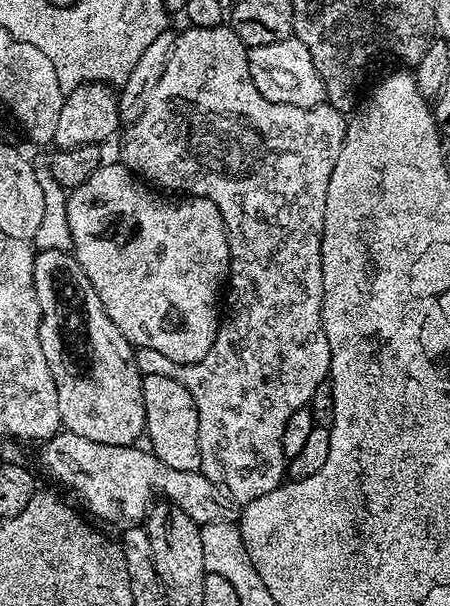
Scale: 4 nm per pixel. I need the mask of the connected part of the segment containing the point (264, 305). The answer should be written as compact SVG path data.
M228 26L189 27L173 40L173 48L169 50L169 58L161 68L161 76L157 84L144 96L143 106L136 112L137 120L129 127L125 140L121 143L120 162L134 176L142 175L161 187L174 187L181 193L196 193L217 206L229 237L229 269L227 272L227 291L229 287L229 316L220 320L217 338L211 349L197 363L181 365L176 368L175 378L182 387L189 390L193 399L193 407L197 410L197 453L199 471L210 484L222 487L238 505L244 505L271 493L283 482L283 459L281 438L285 432L285 422L301 407L306 406L313 396L318 394L317 387L326 382L329 373L329 348L319 338L319 315L309 308L309 295L305 292L305 283L301 280L301 270L305 267L305 218L309 215L309 206L313 203L313 190L320 188L329 178L329 170L333 167L333 157L343 134L343 115L328 105L319 107L288 107L282 103L272 103L261 96L253 84L247 81L245 52L247 48L235 32Z

